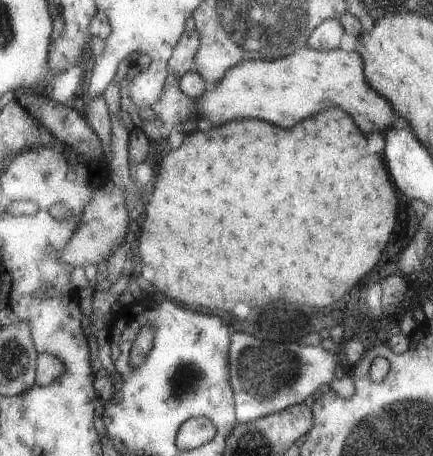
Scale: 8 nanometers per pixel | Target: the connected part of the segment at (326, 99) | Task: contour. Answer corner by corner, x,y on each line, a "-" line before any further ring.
305,46
294,54
279,59
252,59
234,67
219,85
212,86
203,97
195,99
198,102
199,112
207,114
213,124
225,124
233,118
265,118
267,122
281,124
283,128
291,128
297,122
319,114
327,108
343,108
355,116
355,122
363,132
387,132
395,124
395,110
383,96
377,96
375,88
367,84
366,70
362,57
357,52
347,52
343,48
332,50
313,49

